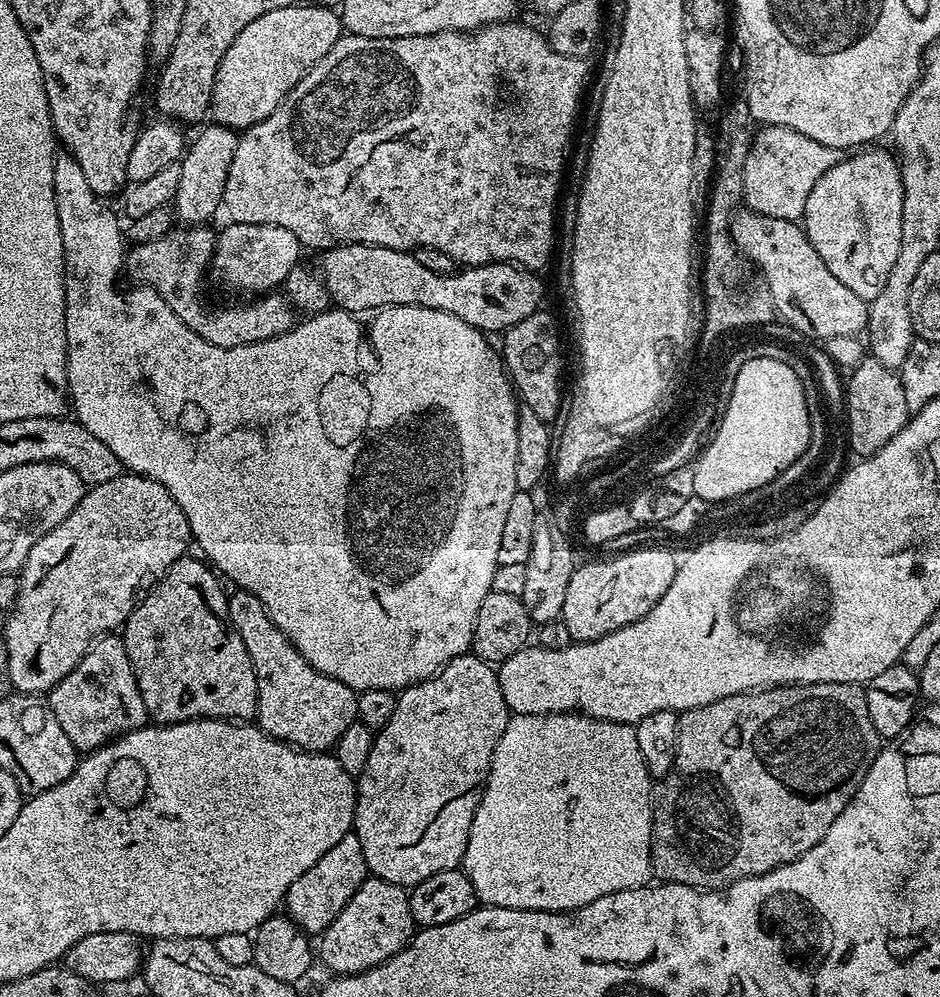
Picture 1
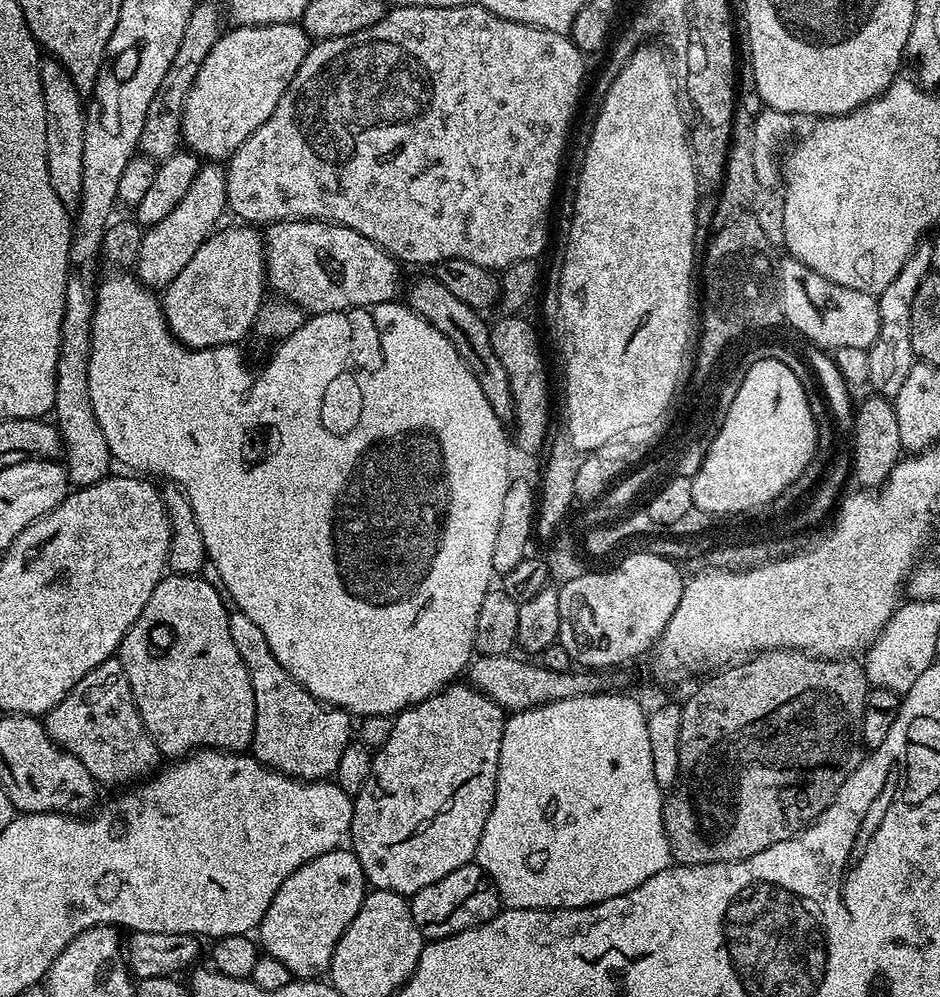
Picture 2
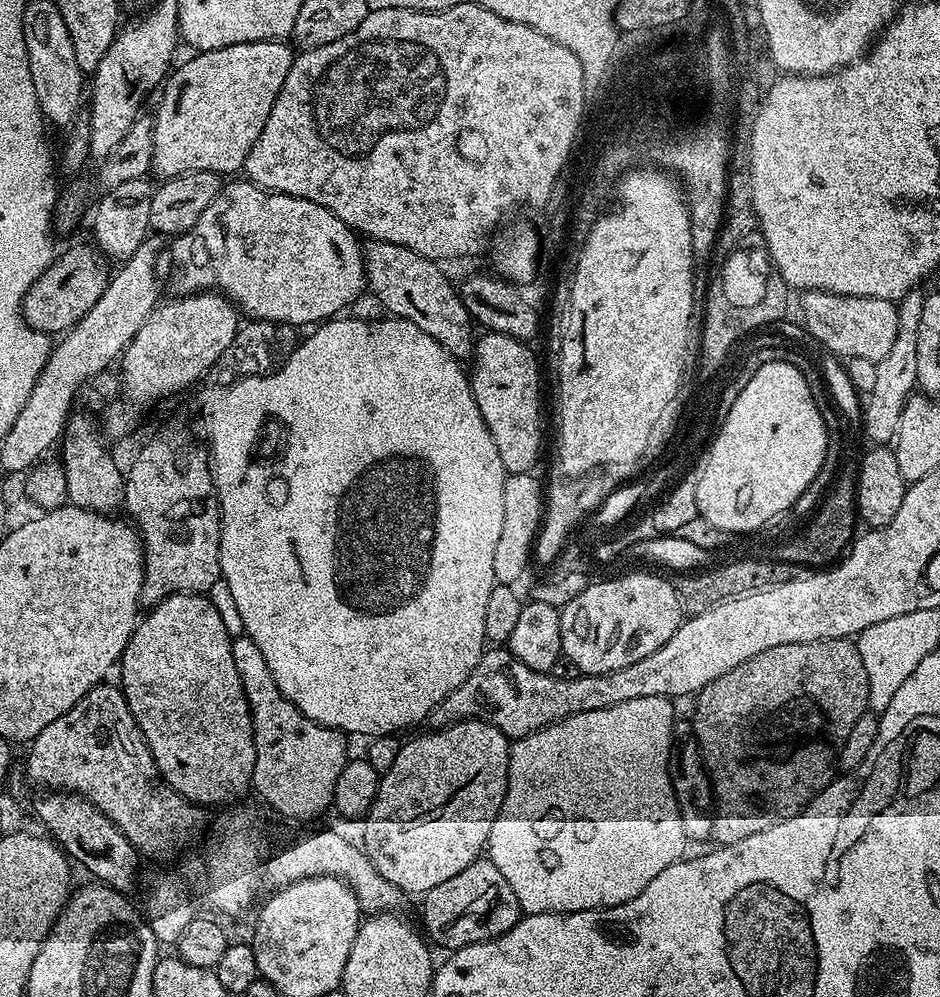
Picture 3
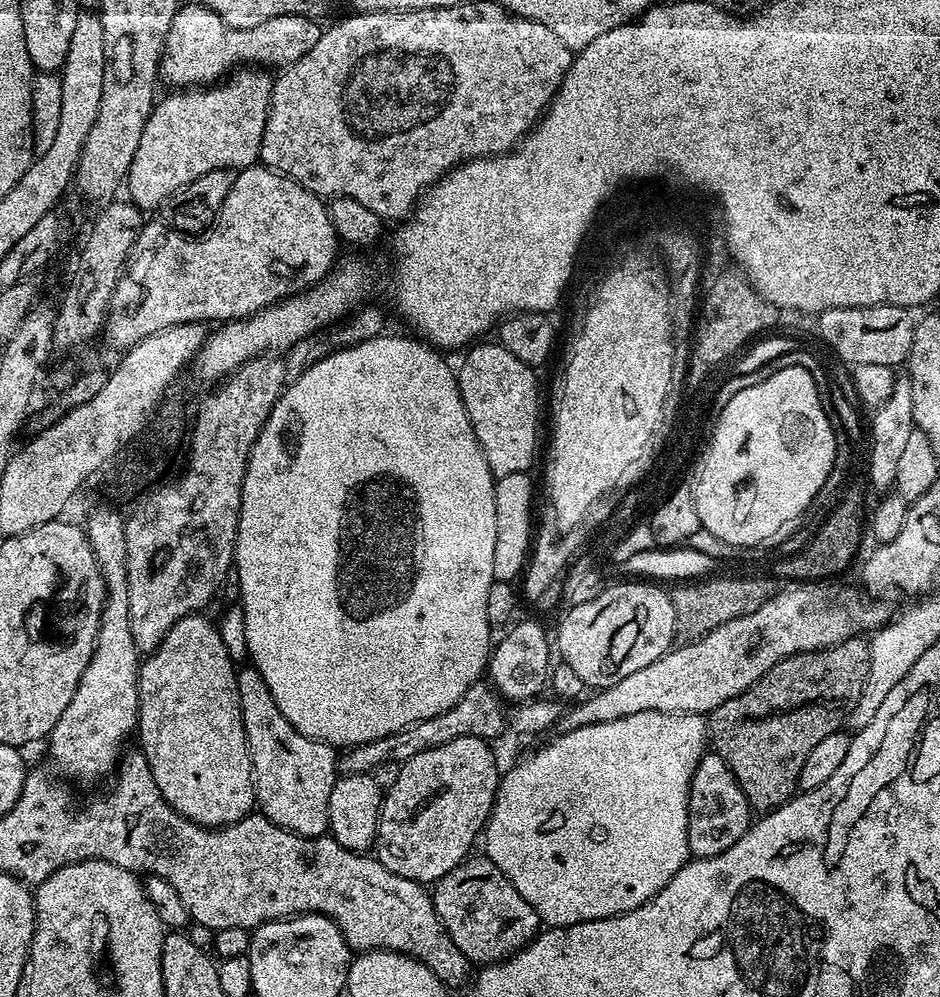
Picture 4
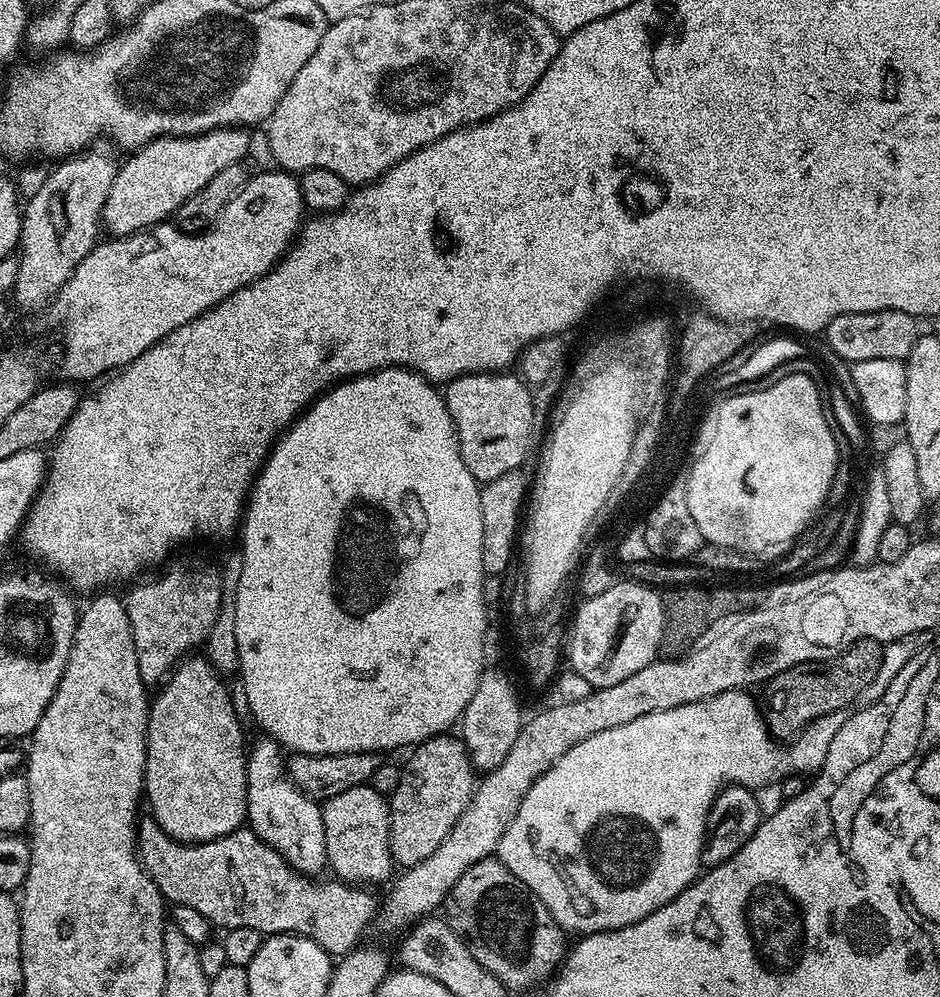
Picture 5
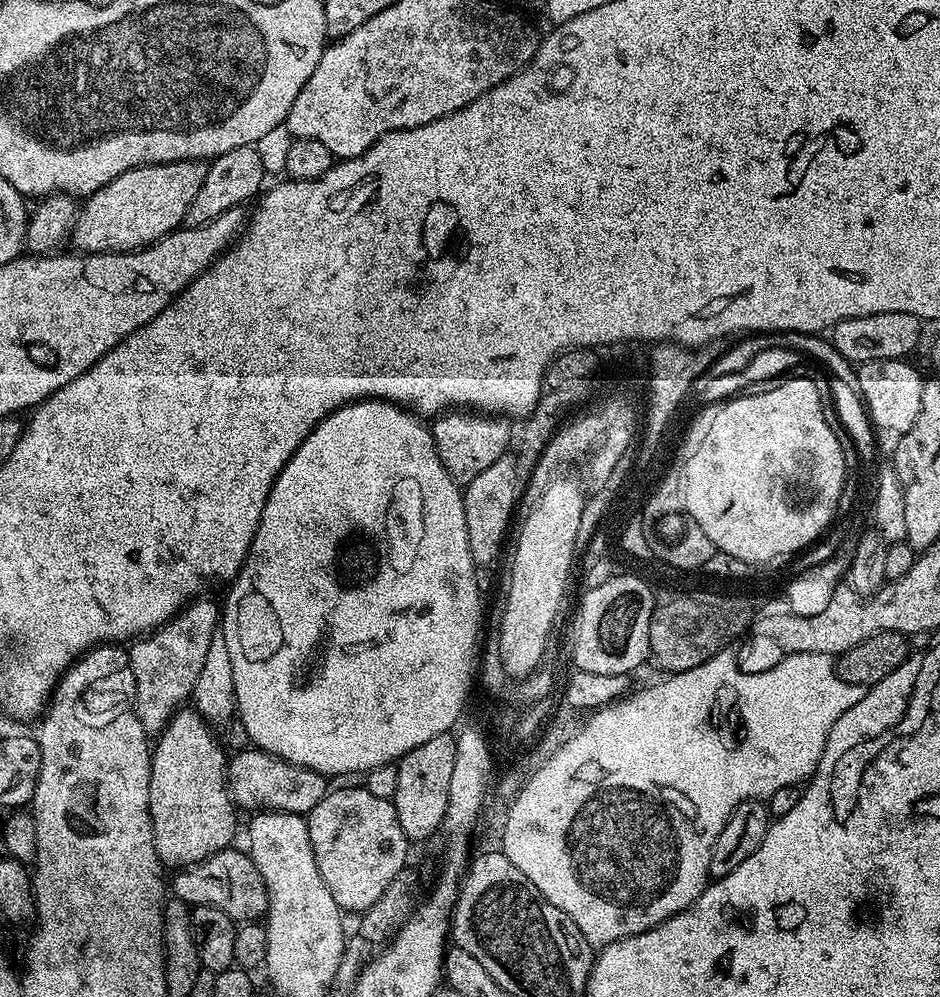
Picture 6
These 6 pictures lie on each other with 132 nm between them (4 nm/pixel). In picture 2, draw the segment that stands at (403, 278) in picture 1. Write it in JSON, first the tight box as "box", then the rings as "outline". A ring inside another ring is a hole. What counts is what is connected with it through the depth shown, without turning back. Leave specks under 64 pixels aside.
{"box":[264,220,400,314],"outline":[[[278,220],[267,225],[264,237],[264,263],[266,265],[266,280],[277,297],[286,299],[292,304],[303,308],[305,313],[315,314],[318,312],[347,312],[353,308],[371,308],[374,304],[386,304],[397,299],[396,291],[400,288],[400,268],[393,257],[389,256],[384,249],[378,247],[370,238],[358,234],[358,230],[350,230],[341,224],[333,224],[322,220]]]}

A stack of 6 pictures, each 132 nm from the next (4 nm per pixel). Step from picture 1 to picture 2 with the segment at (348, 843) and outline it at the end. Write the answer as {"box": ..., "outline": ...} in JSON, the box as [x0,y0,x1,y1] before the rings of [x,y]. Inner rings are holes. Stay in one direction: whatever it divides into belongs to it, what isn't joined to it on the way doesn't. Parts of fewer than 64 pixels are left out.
{"box":[259,846,365,979],"outline":[[[348,846],[330,850],[306,862],[306,866],[294,870],[294,874],[282,882],[260,923],[259,947],[267,955],[278,958],[295,979],[323,977],[334,958],[338,938],[342,938],[346,926],[354,922],[354,914],[358,914],[365,895],[362,862],[358,862],[355,852]]]}

